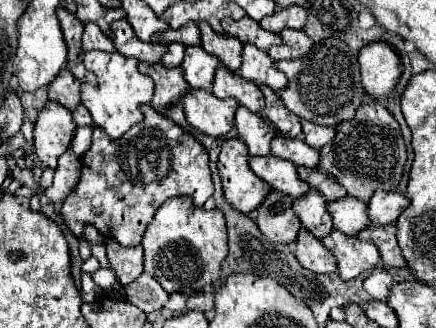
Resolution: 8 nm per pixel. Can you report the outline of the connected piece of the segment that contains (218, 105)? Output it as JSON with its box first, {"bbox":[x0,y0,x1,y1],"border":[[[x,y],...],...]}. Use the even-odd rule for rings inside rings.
{"bbox":[184,90,238,138],"border":[[[190,90],[184,96],[184,114],[196,130],[220,138],[234,126],[238,102],[232,98],[220,100],[206,90]]]}

